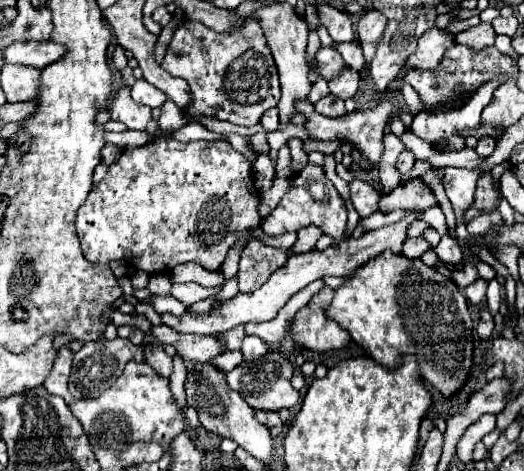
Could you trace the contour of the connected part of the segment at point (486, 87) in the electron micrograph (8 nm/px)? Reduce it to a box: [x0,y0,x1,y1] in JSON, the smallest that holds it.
[412,75,506,143]

